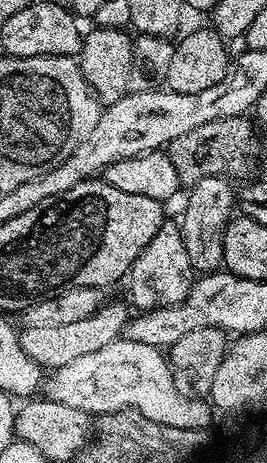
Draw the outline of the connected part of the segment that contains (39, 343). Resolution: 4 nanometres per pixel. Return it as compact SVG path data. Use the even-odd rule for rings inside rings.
M104 301L99 309L94 310L85 320L76 320L69 324L41 324L40 326L24 325L18 331L21 348L25 348L25 356L50 372L85 356L88 352L97 352L97 348L105 348L105 344L115 342L124 333L129 321L128 307L119 302Z

